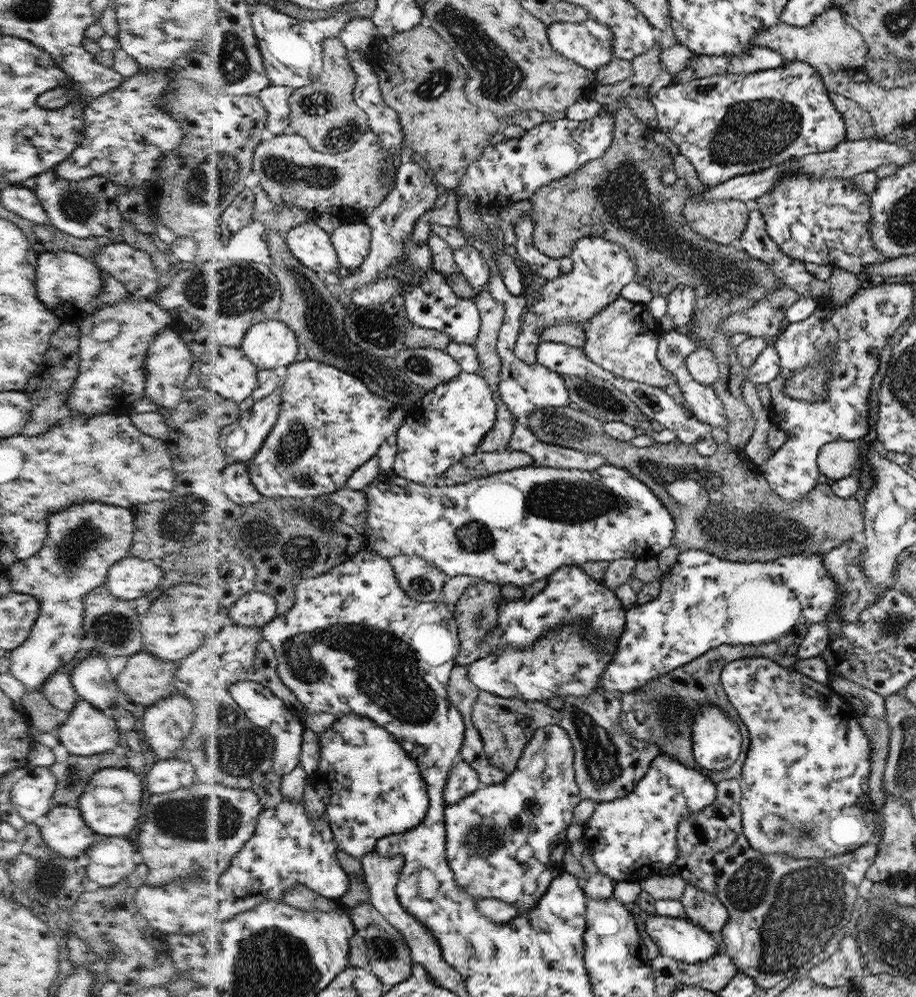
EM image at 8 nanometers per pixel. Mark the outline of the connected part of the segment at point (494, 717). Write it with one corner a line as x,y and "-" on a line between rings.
484,691
478,695
472,712
472,723
482,737
484,753
488,757
489,763
502,770
507,776
515,772
518,761
520,761
526,745
534,737
536,730
557,726
560,720
560,712
544,701
507,699

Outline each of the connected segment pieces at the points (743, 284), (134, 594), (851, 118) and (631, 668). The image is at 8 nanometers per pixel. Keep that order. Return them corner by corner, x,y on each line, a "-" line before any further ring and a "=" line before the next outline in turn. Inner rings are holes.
628,107
619,108
615,116
613,143
606,149
606,152
600,158
595,158
594,161
585,162
576,173
549,182
536,190
529,198
531,205
534,206
531,214
535,220
534,245
538,251
550,259
567,259
571,256
574,244
579,239
586,236
604,238
622,246
628,252
628,256
636,263
634,281
647,286
654,297
668,296
676,285
688,285
694,288
694,294
696,294
693,313
695,322
692,322
692,326
688,327
687,331
697,334
700,337
700,343
705,341
706,344
710,344
711,351
717,358
719,380
716,380
712,387
716,389
716,394
723,402
727,414
729,436
727,446
743,455
745,446
753,436
757,420
742,394
746,369
737,359
736,348
728,346
732,334
723,332
721,326
726,317
750,310
756,306
756,302
768,298
768,292
772,292
772,289
782,285
788,288
789,286
782,279
778,279
768,269
768,265
752,258
745,251
738,251
730,245
714,243
692,231
690,223
683,215
691,190
680,188
678,182
674,184
660,182
662,170
671,168
672,160
664,156
664,152
660,150
660,146
653,139
657,131
657,128
650,127
645,122
638,120
-
615,140
628,140
628,142
634,142
634,146
616,146
=
126,556
108,571
105,586
116,598
132,602
152,592
164,578
157,561
=
828,91
828,97
836,111
842,115
844,122
846,122
848,141
880,138
875,133
870,115
862,110
857,102
836,92
=
704,550
680,552
672,568
663,576
659,593
648,602
626,610
626,626
618,642
618,652
601,676
597,692
629,693
648,681
668,674
679,666
720,645
758,646
786,636
798,625
827,622
831,638
843,632
841,618
833,613
841,588
829,573
823,554
806,553
783,556
768,562
732,562

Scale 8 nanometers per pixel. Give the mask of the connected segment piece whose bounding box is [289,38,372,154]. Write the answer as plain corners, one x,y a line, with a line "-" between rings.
340,38
325,43
325,69
321,79
313,85
299,88
290,97
292,106
291,130
304,135
316,150
326,154
342,154
372,131
367,110
356,102
359,75
349,59
349,48

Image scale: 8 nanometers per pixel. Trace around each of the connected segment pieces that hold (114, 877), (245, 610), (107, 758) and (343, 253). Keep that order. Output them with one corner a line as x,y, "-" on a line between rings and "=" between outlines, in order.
102,836
86,851
89,856
87,875
101,887
118,884
136,870
134,854
137,848
126,838
=
258,590
243,596
230,609
233,622
242,626
265,627
279,616
277,600
=
112,751
92,756
76,756
70,754
64,762
55,762
49,769
54,774
57,784
53,794
54,803
79,808
80,794
92,779
94,772
110,766
124,766
124,758
120,762
121,752
=
348,221
333,233
333,242
342,266
360,269
370,258
373,248
373,231
368,222

